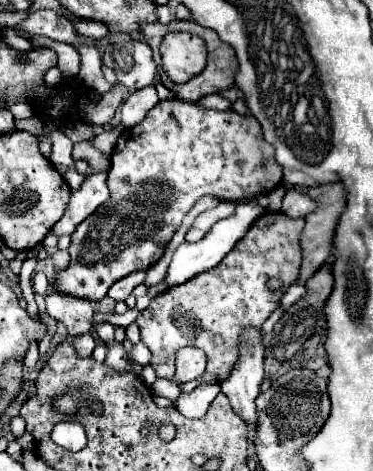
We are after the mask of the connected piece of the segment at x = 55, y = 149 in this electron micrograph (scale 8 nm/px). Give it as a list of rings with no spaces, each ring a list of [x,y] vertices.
[[[54,131],[52,135],[52,157],[50,161],[54,165],[72,165],[72,143],[60,133],[60,131]]]

